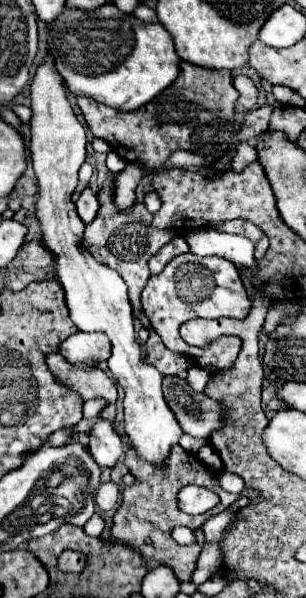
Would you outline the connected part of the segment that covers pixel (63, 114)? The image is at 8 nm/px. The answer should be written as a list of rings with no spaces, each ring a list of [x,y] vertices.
[[[50,52],[46,54],[44,62],[36,68],[30,98],[30,150],[34,172],[40,184],[36,216],[42,224],[42,240],[56,254],[58,278],[64,288],[70,318],[76,324],[76,328],[82,332],[102,332],[112,344],[108,368],[114,380],[118,380],[118,384],[124,388],[124,430],[130,438],[132,448],[136,448],[136,452],[144,460],[158,464],[168,456],[170,446],[178,442],[182,428],[162,396],[164,374],[146,362],[144,350],[138,344],[124,280],[114,270],[102,266],[86,250],[80,248],[84,224],[76,214],[76,206],[70,202],[70,194],[78,184],[78,168],[86,160],[86,132],[68,102],[64,78],[56,74],[56,66],[52,62]]]

